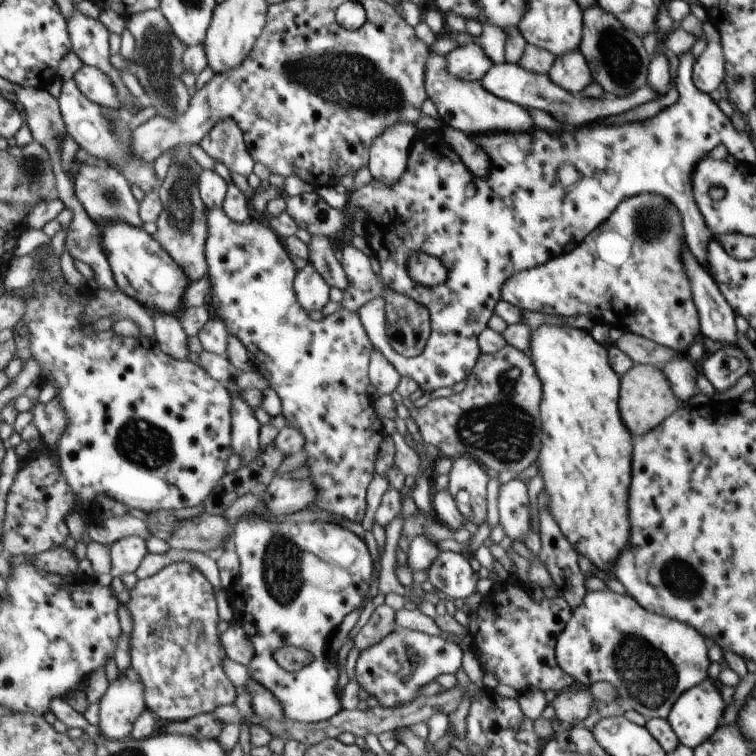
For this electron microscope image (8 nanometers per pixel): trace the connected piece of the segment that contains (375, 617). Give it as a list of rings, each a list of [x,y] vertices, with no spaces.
[[[386,604],[377,606],[371,613],[370,619],[363,625],[354,639],[356,650],[360,653],[370,646],[374,646],[388,634],[394,632],[396,627],[396,611]]]

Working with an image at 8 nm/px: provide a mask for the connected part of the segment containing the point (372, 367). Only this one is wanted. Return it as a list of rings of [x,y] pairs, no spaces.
[[[377,349],[370,354],[369,374],[374,390],[382,395],[394,392],[401,379],[400,372],[392,366],[391,360]]]

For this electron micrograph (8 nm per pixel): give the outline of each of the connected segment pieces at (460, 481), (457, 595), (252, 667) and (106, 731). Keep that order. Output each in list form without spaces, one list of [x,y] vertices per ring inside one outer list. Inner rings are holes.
[[[460,456],[454,460],[447,491],[461,514],[478,525],[486,518],[486,484],[488,476],[474,458]]]
[[[444,549],[440,558],[432,562],[428,578],[434,588],[444,592],[450,599],[464,600],[474,594],[478,574],[470,568],[466,556],[450,549]]]
[[[257,514],[244,515],[234,525],[231,546],[238,554],[240,568],[236,586],[233,623],[242,626],[254,646],[254,656],[248,664],[248,674],[253,681],[275,694],[282,704],[280,713],[293,721],[317,723],[326,721],[343,708],[336,694],[338,670],[328,656],[329,644],[336,628],[347,614],[364,606],[370,576],[374,572],[366,544],[349,529],[336,523],[321,521],[277,522]],[[282,646],[298,646],[312,652],[314,660],[298,672],[284,672],[274,660],[274,652]]]
[[[134,666],[126,672],[120,670],[120,678],[112,682],[100,705],[98,727],[102,736],[109,741],[126,740],[133,736],[136,722],[148,710],[146,684]]]

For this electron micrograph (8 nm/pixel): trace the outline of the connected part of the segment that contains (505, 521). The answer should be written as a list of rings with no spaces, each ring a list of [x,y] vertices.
[[[520,479],[501,484],[498,496],[499,524],[507,536],[524,541],[528,533],[528,492]]]

